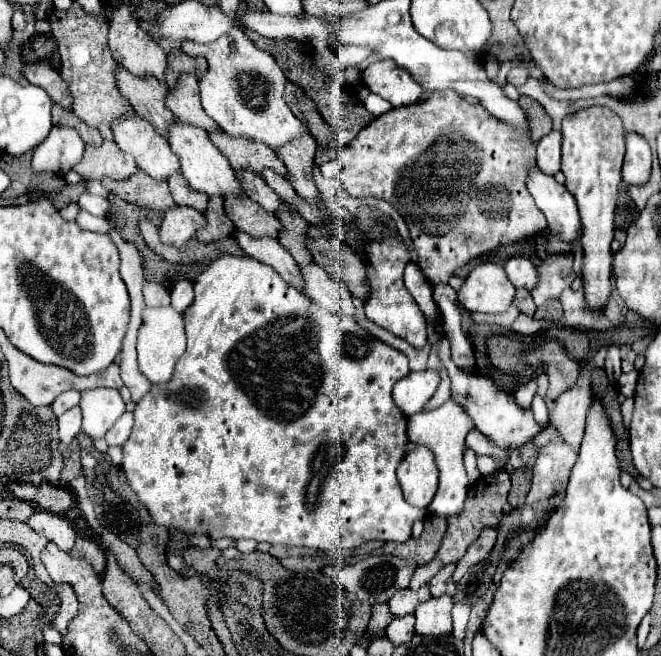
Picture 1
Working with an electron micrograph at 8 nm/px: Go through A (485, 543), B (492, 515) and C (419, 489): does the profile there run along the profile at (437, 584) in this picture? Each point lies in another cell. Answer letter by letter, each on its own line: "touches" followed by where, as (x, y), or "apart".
A: touches (453, 573)
B: touches (439, 570)
C: apart

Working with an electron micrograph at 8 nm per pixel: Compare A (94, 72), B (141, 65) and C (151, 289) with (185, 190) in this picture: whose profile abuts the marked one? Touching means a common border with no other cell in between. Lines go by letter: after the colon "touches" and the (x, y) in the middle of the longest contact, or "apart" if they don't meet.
A: apart
B: apart
C: apart

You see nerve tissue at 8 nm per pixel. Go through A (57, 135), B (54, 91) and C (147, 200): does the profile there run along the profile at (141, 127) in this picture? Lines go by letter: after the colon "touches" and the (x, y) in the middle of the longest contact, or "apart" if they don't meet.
A: apart
B: apart
C: touches (151, 176)

